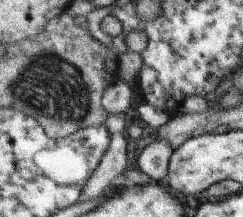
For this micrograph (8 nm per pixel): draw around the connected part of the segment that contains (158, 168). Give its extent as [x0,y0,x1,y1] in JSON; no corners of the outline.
[137,138,174,183]

